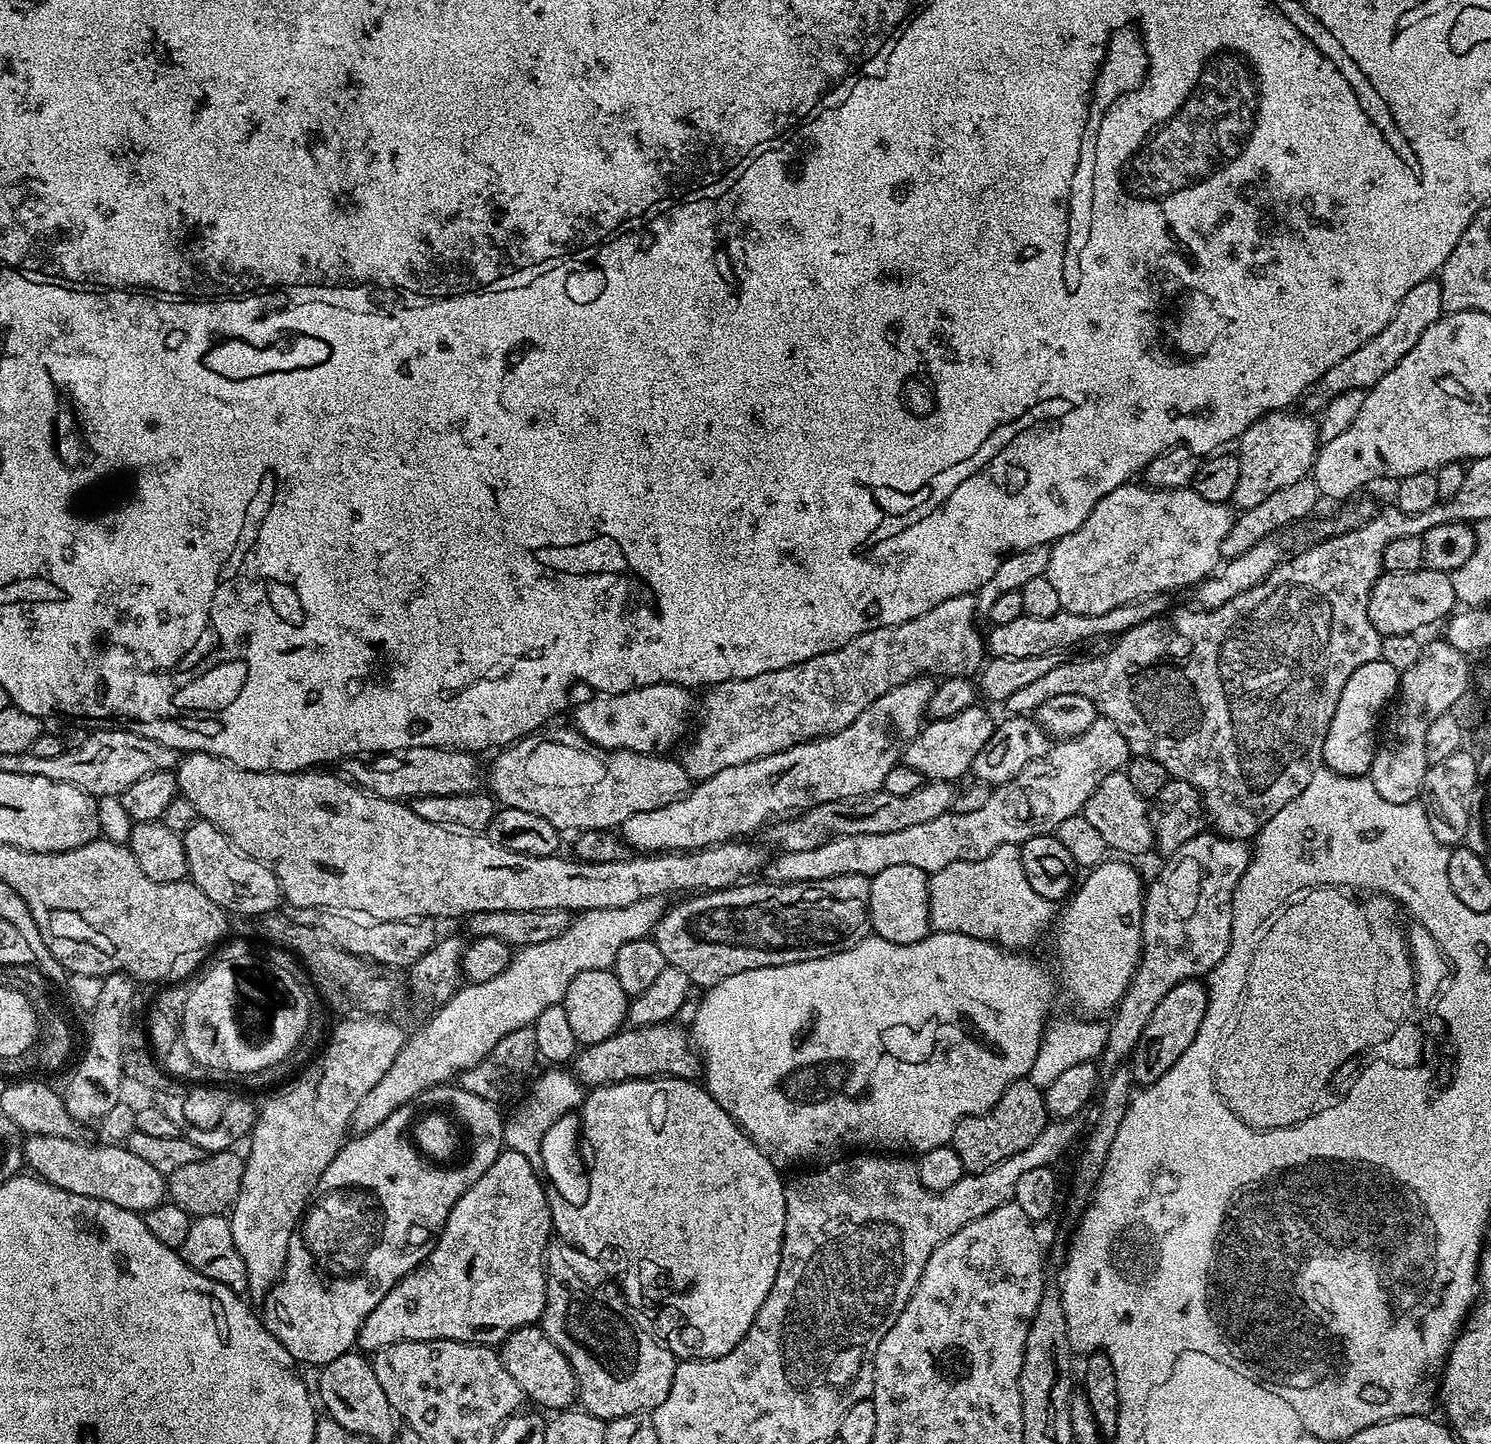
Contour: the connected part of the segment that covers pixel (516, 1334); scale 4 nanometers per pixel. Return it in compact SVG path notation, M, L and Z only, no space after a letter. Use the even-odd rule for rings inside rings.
M539 1326L516 1328L499 1345L498 1355L502 1366L510 1370L510 1378L522 1386L525 1397L534 1400L541 1409L550 1408L552 1412L569 1409L576 1400L578 1389L576 1375L562 1350L550 1342L550 1338ZM572 1403L572 1404L571 1404ZM544 1407L544 1408L543 1408Z

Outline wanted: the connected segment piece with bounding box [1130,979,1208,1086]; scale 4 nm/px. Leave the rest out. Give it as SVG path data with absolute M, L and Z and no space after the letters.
M1199 979L1187 980L1174 986L1174 990L1170 990L1170 994L1158 1002L1158 1007L1154 1014L1150 1014L1150 1022L1146 1022L1146 1028L1142 1030L1130 1057L1132 1078L1137 1085L1153 1084L1162 1078L1162 1074L1166 1074L1166 1070L1170 1070L1170 1066L1174 1066L1174 1062L1178 1062L1178 1058L1182 1058L1183 1052L1198 1035L1198 1026L1202 1026L1207 1005L1208 990Z

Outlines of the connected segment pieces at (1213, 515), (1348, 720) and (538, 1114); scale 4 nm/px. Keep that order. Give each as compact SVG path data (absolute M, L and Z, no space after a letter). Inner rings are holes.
M1129 482L1106 494L1090 510L1086 522L1051 545L1052 553L1046 575L1058 593L1065 612L1074 614L1106 614L1116 606L1143 600L1146 596L1167 594L1174 588L1199 583L1209 577L1221 563L1222 538L1230 534L1234 512L1228 504L1206 502L1192 487L1149 488L1140 482Z
M1379 659L1358 666L1346 686L1342 686L1342 698L1338 698L1338 710L1330 718L1330 730L1326 730L1326 742L1322 742L1320 759L1323 767L1339 776L1364 776L1370 770L1378 743L1378 721L1385 711L1384 703L1397 695L1400 687L1401 669ZM1380 711L1381 716L1380 716ZM1380 716L1380 717L1379 717ZM1376 719L1377 724L1376 724Z
M552 1066L547 1070L549 1072L542 1073L540 1077L537 1075L531 1081L531 1084L533 1083L532 1093L512 1113L507 1113L504 1122L505 1145L513 1152L526 1154L528 1161L534 1165L541 1163L540 1151L542 1150L542 1138L545 1137L546 1130L549 1130L550 1126L553 1126L560 1116L579 1109L586 1095L585 1085L581 1084L571 1071L560 1066Z

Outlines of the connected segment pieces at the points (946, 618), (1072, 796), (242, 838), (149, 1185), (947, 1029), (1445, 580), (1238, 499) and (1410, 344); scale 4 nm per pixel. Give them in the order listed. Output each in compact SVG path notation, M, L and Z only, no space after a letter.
M975 595L946 598L946 602L938 602L934 610L926 610L926 614L918 614L918 618L910 622L864 632L858 638L846 642L846 646L836 652L815 656L777 672L711 685L707 689L708 697L700 708L700 725L696 728L696 737L685 746L684 753L679 753L678 759L689 777L699 782L707 776L718 774L718 770L723 768L790 750L808 740L833 736L838 730L850 726L850 722L854 722L854 718L858 718L858 714L862 714L870 702L882 698L882 694L894 690L894 686L902 686L919 676L947 678L975 673L986 660L986 640L982 634L980 637L976 629L976 616L978 600Z
M1097 718L1094 726L1086 730L1086 734L1074 737L1073 740L1062 740L1053 743L1047 756L1031 760L1024 769L1006 783L993 787L990 802L986 802L979 810L970 810L970 814L962 814L955 810L942 814L930 822L922 822L919 826L910 826L907 830L898 830L891 834L850 834L849 836L833 836L825 839L817 848L801 852L784 852L772 864L771 879L776 882L799 882L801 880L825 880L835 876L874 877L890 866L918 866L918 870L929 874L950 866L950 862L959 860L981 860L989 856L998 846L1007 844L1022 845L1035 836L1047 836L1055 833L1056 828L1066 818L1083 813L1084 804L1094 794L1096 787L1111 774L1119 772L1130 759L1126 738L1114 726L1114 722Z
M205 752L187 753L187 755L185 755L183 759L181 759L180 763L177 764L174 769L174 775L176 777L176 787L178 789L179 795L188 800L189 804L194 806L194 810L196 811L197 817L199 817L199 819L201 820L205 820L206 822L210 822L218 830L222 830L224 832L224 835L227 836L228 839L231 840L232 843L235 844L236 847L244 853L244 855L250 857L250 859L252 860L261 860L262 863L268 865L268 867L271 868L273 874L275 874L275 876L278 878L278 882L280 883L280 891L282 893L283 899L287 901L287 903L291 905L291 907L320 907L323 910L343 910L345 913L348 914L360 914L356 912L365 912L365 914L368 915L365 917L367 917L367 919L372 922L375 922L377 920L415 920L417 918L437 918L436 916L461 916L461 918L467 918L471 916L474 912L493 912L494 910L554 910L555 908L563 908L567 910L569 913L576 914L586 908L621 908L622 906L630 906L630 902L636 902L638 900L647 900L649 896L664 896L669 894L668 892L676 892L682 888L690 890L689 892L695 890L719 890L722 888L731 888L733 886L739 885L743 878L751 877L748 875L750 875L751 872L758 871L759 868L762 867L764 864L763 850L760 848L755 848L755 846L752 844L748 844L752 842L729 842L727 844L713 844L710 848L686 850L682 853L676 850L666 850L663 851L661 854L638 854L635 855L636 858L634 860L628 860L629 858L621 858L619 860L611 860L610 862L602 862L601 864L585 862L579 858L571 858L572 860L563 860L563 855L560 854L554 856L527 856L526 854L518 854L517 852L511 852L510 850L506 850L502 846L498 846L494 842L490 842L488 840L487 835L473 834L471 831L468 830L457 830L454 828L449 828L441 823L435 824L434 822L430 822L426 818L422 818L421 816L419 816L417 812L415 812L415 810L409 807L407 803L398 800L387 800L386 798L382 798L381 796L375 795L371 792L365 792L363 788L357 788L356 785L348 783L347 780L341 778L339 775L336 775L337 777L326 776L320 772L323 771L305 770L303 772L247 772L247 770L245 770L244 768L235 767L229 764L228 761L222 760L218 756L211 756L210 754L206 754Z
M29 1135L24 1142L24 1163L35 1175L48 1184L58 1186L62 1190L70 1190L70 1194L82 1194L86 1198L98 1198L102 1202L110 1202L114 1206L122 1206L131 1212L146 1213L154 1206L165 1203L165 1173L154 1170L150 1162L138 1158L138 1154L130 1154L126 1146L116 1142L102 1144L83 1144L72 1136L33 1136Z
M933 931L925 940L913 944L895 944L872 934L853 948L822 958L730 974L730 978L712 985L703 995L690 1027L690 1039L695 1051L702 1062L704 1059L702 1083L714 1102L718 1102L718 1106L734 1118L736 1125L752 1139L754 1146L758 1146L758 1150L781 1170L787 1170L791 1164L808 1166L813 1162L828 1162L849 1150L919 1154L948 1144L959 1120L989 1112L1015 1080L1027 1077L1034 1066L1034 1058L1038 1058L1038 1046L1049 1019L1048 978L1038 961L1031 960L1028 954L961 932Z
M1425 567L1419 568L1416 572L1384 572L1376 579L1368 594L1368 621L1380 631L1381 637L1416 634L1419 633L1419 628L1424 628L1427 624L1436 624L1440 619L1441 623L1445 618L1453 615L1457 604L1452 578L1447 572Z
M1292 410L1267 412L1240 435L1238 447L1240 477L1231 503L1243 510L1258 506L1258 502L1282 490L1282 486L1294 486L1294 482L1311 473L1312 461L1318 451L1318 424L1315 419L1303 420L1295 416Z
M1439 279L1418 282L1418 286L1411 288L1406 298L1402 298L1390 322L1386 322L1386 326L1382 326L1382 330L1378 330L1378 334L1374 334L1370 342L1358 346L1354 354L1346 354L1342 362L1326 370L1318 385L1319 391L1324 391L1325 397L1331 398L1346 390L1373 388L1375 384L1382 382L1382 378L1386 378L1386 374L1390 374L1390 370L1394 370L1394 366L1398 366L1398 362L1402 362L1402 358L1406 358L1406 354L1410 354L1410 350L1414 350L1414 342L1418 342L1418 338L1422 338L1422 334L1426 334L1426 330L1434 326L1434 322L1439 320L1441 315L1442 290Z

